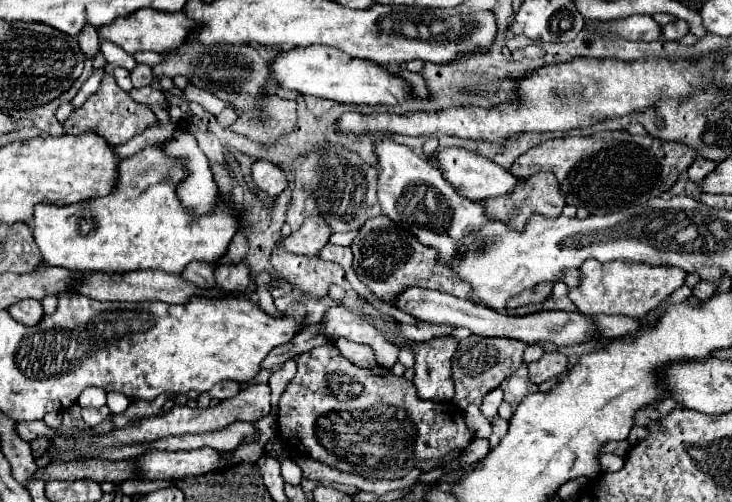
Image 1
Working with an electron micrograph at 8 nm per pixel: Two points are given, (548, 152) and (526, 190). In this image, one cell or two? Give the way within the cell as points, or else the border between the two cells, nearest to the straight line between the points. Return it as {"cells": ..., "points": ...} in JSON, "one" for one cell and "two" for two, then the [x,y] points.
{"cells":"two","points":[[518,180],[528,179],[538,172],[553,172],[554,176],[557,176],[558,184],[560,184],[561,191],[568,204]]}

